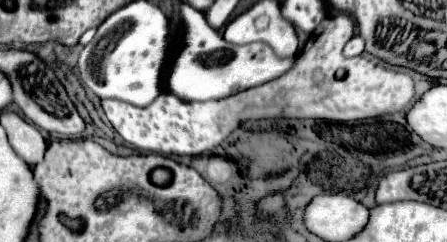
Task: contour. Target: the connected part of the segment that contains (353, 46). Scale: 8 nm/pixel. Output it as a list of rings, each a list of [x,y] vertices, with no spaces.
[[[360,35],[352,37],[352,39],[348,41],[348,45],[346,45],[344,53],[346,53],[346,57],[354,57],[354,55],[362,55],[362,53],[364,53],[364,39],[362,39]]]

